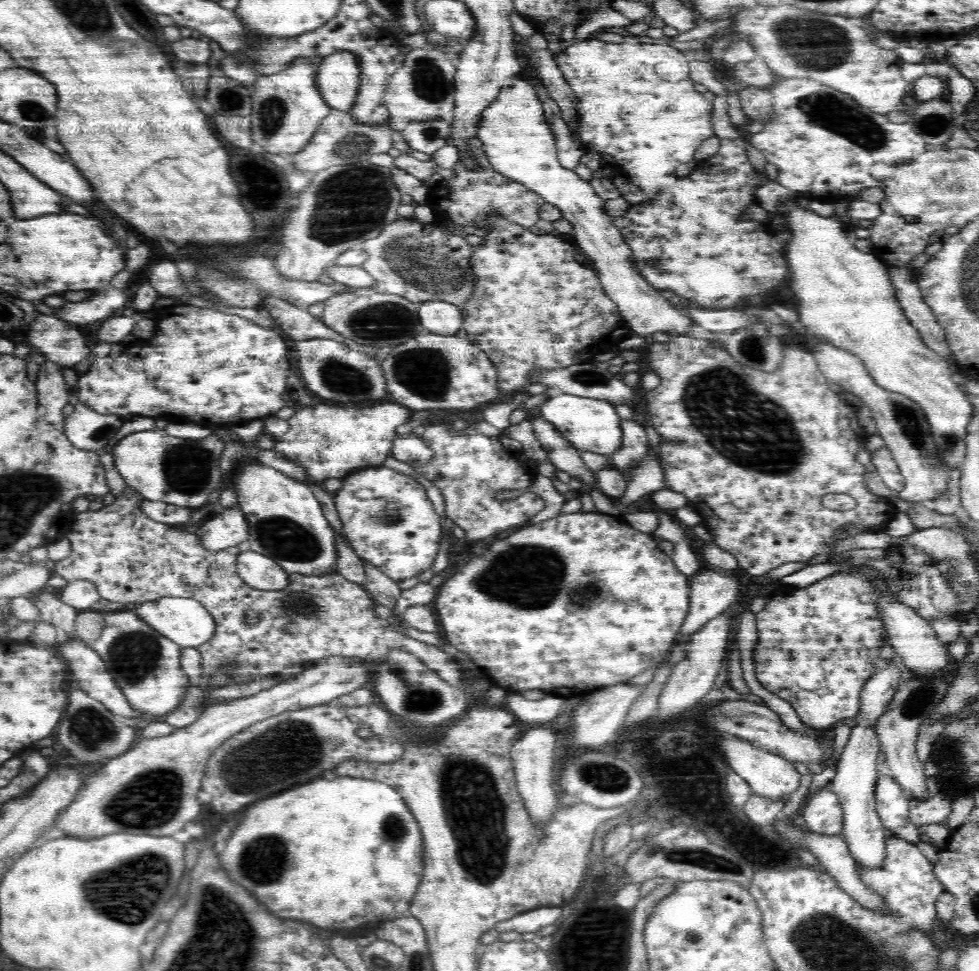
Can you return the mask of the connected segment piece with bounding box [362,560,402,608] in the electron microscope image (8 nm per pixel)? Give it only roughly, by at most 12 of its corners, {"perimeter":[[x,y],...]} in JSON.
{"perimeter":[[362,560],[362,584],[376,606],[392,608],[402,589],[385,572]]}

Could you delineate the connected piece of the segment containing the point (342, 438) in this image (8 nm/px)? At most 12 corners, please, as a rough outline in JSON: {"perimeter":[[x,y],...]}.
{"perimeter":[[300,406],[272,449],[318,483],[382,466],[411,409]]}

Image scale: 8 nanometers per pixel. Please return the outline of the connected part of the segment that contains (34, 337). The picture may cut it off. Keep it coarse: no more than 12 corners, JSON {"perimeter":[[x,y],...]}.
{"perimeter":[[38,312],[27,343],[74,368],[92,355],[76,327]]}

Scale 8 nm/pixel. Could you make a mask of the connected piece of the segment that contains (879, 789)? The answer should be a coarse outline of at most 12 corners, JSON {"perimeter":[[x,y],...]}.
{"perimeter":[[879,775],[876,812],[888,834],[920,844],[902,785]]}

